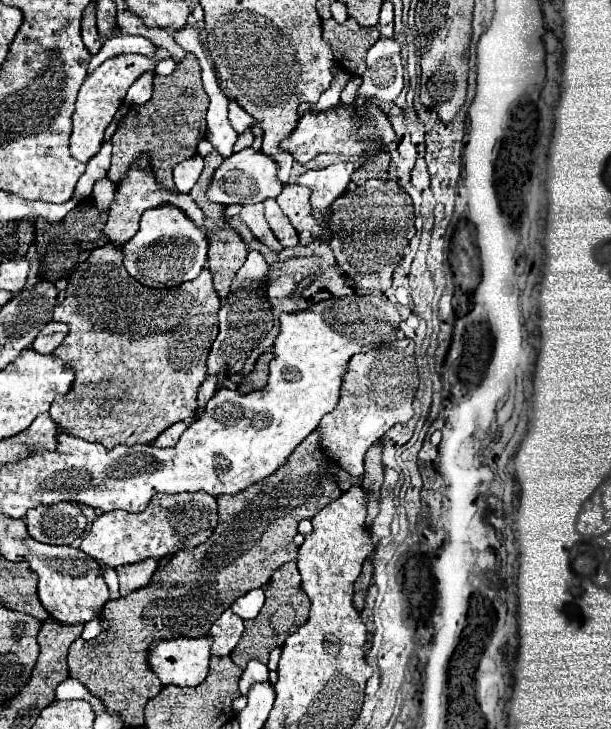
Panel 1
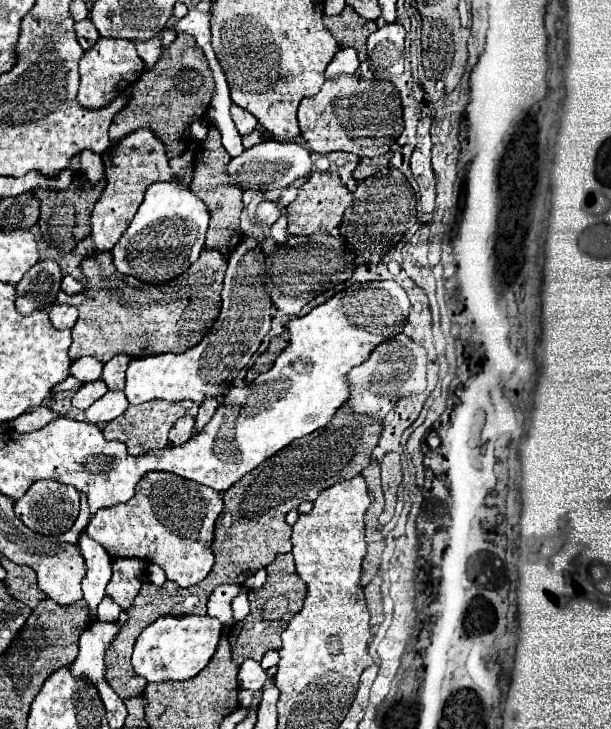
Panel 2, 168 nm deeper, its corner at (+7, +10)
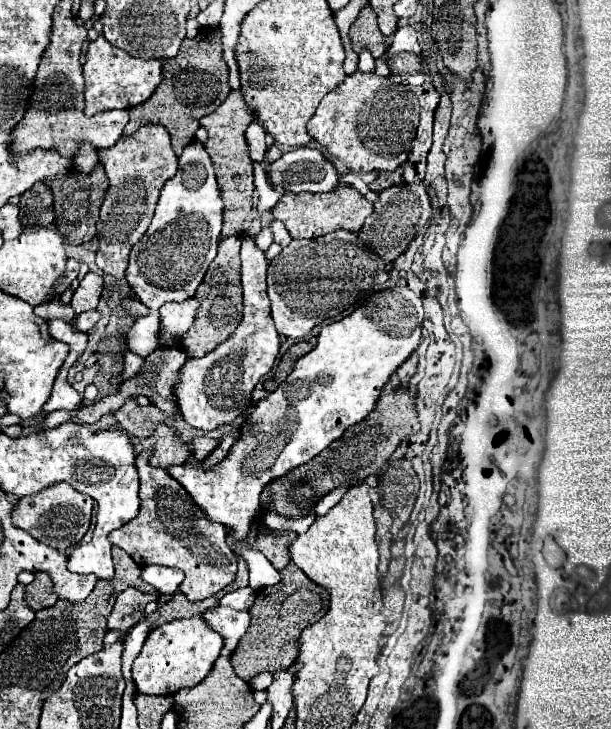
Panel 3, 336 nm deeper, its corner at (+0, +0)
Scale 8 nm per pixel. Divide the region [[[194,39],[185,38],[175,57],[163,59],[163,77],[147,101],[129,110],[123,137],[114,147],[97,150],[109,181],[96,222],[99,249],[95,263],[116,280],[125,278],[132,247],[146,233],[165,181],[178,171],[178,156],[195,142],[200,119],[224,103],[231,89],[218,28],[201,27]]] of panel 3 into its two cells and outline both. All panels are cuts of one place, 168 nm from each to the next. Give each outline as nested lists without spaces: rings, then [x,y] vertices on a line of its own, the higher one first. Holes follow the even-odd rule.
[[[201,28],[194,39],[184,39],[175,57],[163,59],[162,80],[147,101],[131,107],[123,136],[134,135],[146,125],[163,125],[170,135],[174,154],[179,156],[184,148],[195,142],[195,133],[201,126],[200,119],[224,103],[231,89],[228,86],[229,72],[223,58],[221,37],[218,28]]]
[[[163,125],[140,127],[134,135],[120,138],[114,147],[97,152],[109,186],[96,222],[100,245],[95,263],[104,273],[122,280],[132,247],[140,241],[152,222],[165,181],[172,179],[178,171],[178,156],[172,150],[170,135]]]

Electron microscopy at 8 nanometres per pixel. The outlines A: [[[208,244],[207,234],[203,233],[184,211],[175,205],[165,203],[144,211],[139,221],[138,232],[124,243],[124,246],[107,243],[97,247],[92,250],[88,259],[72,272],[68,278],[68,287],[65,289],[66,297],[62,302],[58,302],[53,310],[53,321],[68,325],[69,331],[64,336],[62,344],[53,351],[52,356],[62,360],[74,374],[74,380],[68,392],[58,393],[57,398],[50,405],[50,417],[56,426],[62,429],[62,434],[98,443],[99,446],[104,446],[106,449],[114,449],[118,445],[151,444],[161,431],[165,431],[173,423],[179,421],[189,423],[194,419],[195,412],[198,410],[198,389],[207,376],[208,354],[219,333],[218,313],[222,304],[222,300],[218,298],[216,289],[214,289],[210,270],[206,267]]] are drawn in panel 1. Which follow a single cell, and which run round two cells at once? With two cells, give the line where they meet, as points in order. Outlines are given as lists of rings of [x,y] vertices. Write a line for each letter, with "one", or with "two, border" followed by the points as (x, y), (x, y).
A: two, border (121, 246), (123, 267), (132, 277), (148, 287), (175, 286), (192, 280), (206, 267)

